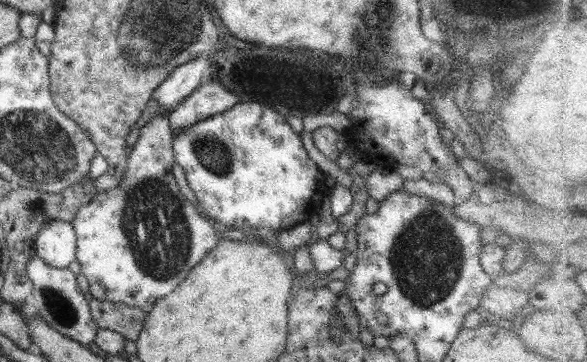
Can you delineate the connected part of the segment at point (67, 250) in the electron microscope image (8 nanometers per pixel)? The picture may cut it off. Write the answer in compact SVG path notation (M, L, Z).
M47 221L36 234L37 256L53 268L67 268L75 258L76 236L70 222Z

